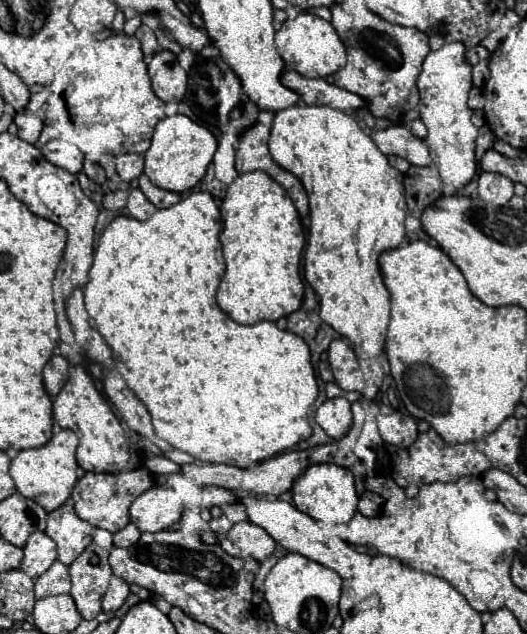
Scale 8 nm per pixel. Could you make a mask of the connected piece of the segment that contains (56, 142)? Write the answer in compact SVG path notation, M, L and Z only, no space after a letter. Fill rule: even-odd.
M52 139L42 147L42 155L56 167L62 167L70 173L78 173L82 169L82 151L62 139Z

